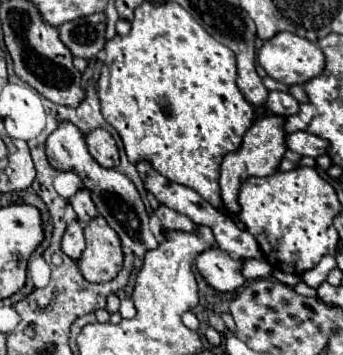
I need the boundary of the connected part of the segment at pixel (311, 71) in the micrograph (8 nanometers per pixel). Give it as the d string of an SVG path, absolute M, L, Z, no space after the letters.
M282 31L282 33L274 35L270 41L266 41L260 47L258 63L266 69L268 77L272 77L276 81L282 81L286 85L296 85L296 83L306 83L306 81L322 75L324 65L326 65L326 57L324 57L322 49L316 43L312 43L304 37L298 37L294 33Z

